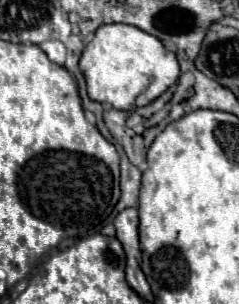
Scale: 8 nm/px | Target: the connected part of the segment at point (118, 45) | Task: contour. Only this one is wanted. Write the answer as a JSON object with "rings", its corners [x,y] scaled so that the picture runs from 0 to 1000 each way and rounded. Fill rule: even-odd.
{"rings":[[[460,76],[402,95],[393,128],[360,148],[335,188],[335,227],[377,326],[460,339],[477,359],[510,365],[552,365],[636,339],[753,253],[736,181],[703,168],[669,128],[519,76]]]}

